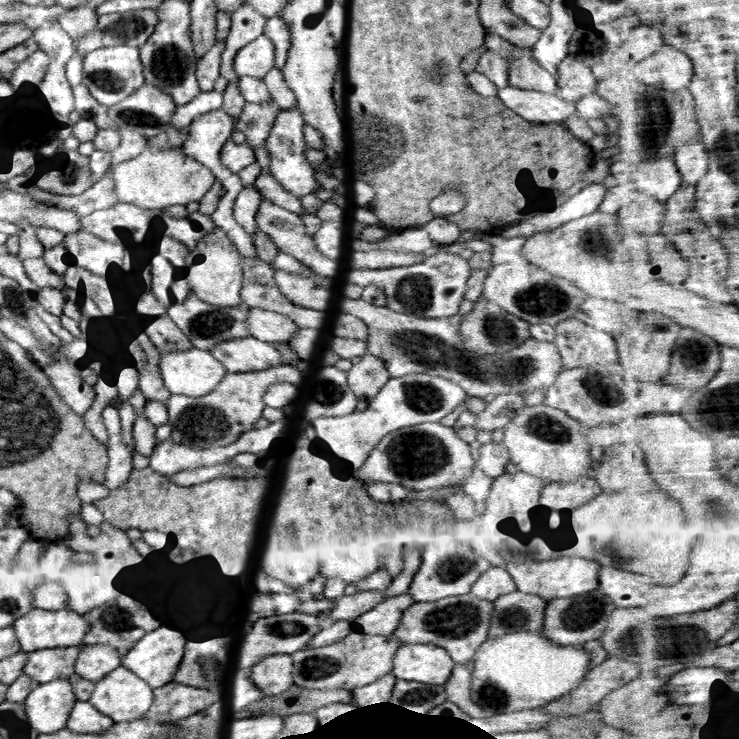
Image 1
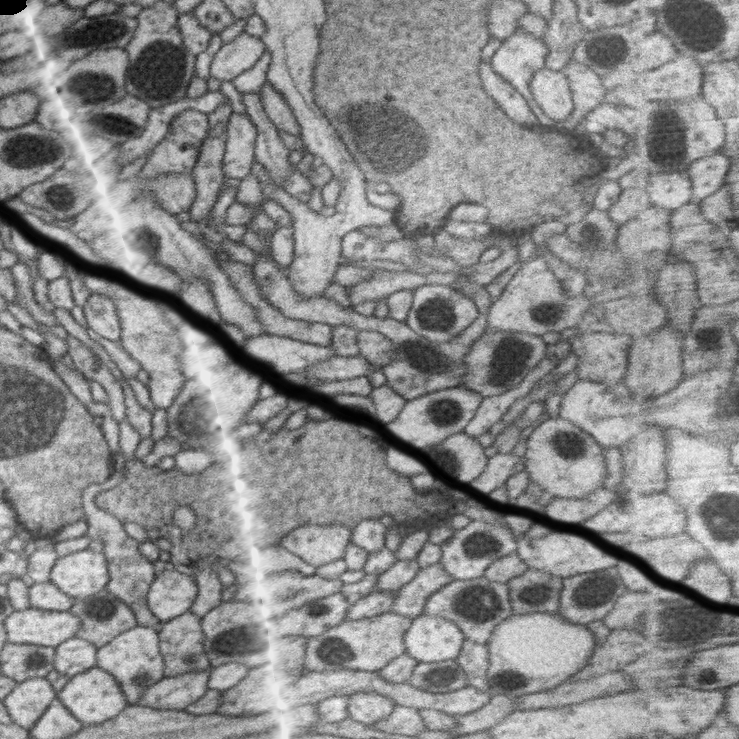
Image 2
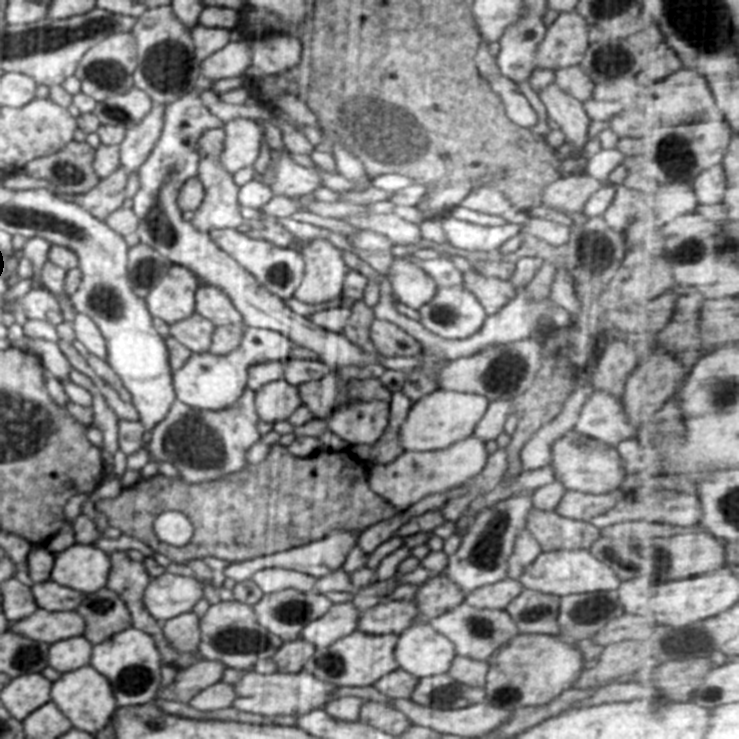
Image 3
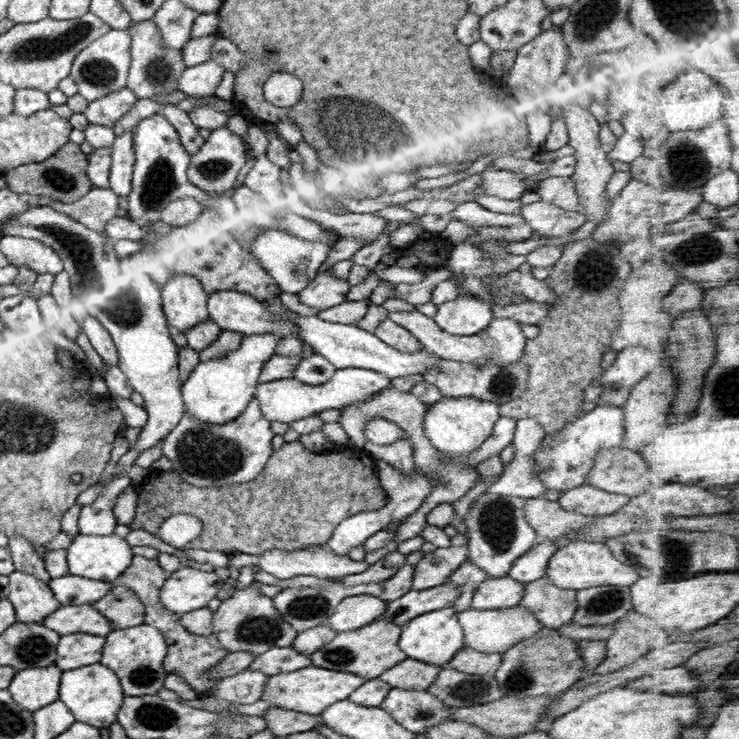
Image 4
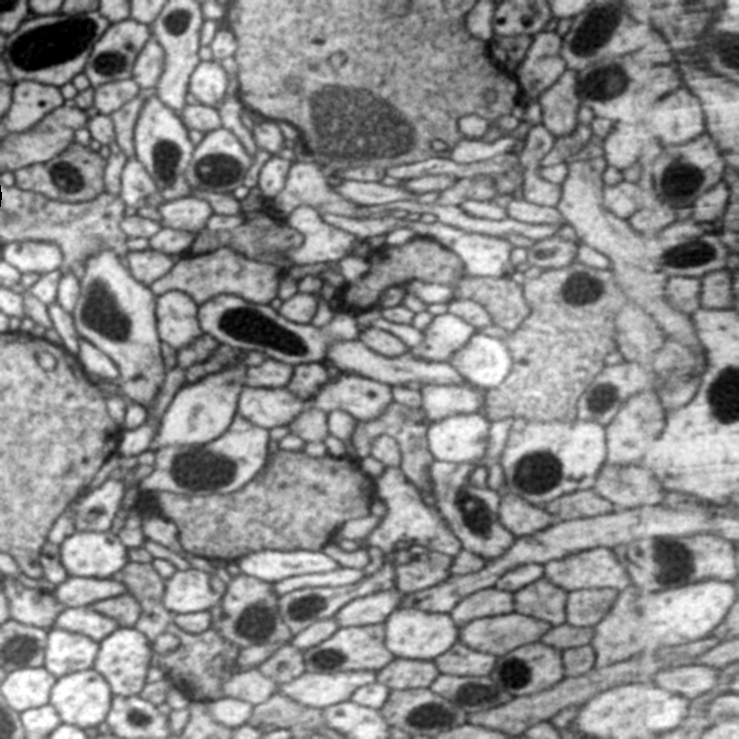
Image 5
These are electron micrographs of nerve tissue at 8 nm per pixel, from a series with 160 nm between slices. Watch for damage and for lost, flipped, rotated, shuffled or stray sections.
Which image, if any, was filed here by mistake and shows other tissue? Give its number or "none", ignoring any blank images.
none

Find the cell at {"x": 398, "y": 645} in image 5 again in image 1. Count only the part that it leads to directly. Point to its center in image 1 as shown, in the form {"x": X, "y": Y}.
{"x": 428, "y": 664}

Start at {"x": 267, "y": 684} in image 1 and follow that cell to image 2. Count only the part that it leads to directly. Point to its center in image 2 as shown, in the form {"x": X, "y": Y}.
{"x": 286, "y": 652}

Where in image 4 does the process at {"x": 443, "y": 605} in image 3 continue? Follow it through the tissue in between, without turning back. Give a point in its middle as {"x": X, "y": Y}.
{"x": 468, "y": 577}

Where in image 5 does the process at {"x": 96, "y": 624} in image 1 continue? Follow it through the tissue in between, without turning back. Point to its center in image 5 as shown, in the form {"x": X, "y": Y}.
{"x": 124, "y": 609}

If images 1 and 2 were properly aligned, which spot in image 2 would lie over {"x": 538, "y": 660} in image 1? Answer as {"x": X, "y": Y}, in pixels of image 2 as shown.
{"x": 548, "y": 643}

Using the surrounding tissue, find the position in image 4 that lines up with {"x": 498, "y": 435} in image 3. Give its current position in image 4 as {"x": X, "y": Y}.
{"x": 507, "y": 431}

